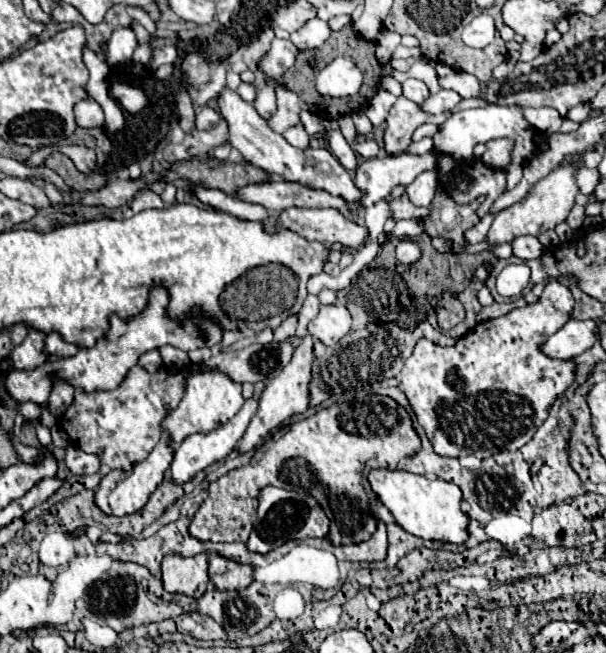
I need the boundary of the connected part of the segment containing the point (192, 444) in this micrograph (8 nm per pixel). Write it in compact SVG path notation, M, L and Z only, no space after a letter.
M247 399L245 405L241 407L241 411L239 411L233 419L229 419L225 425L217 427L215 431L211 431L211 433L207 433L207 435L195 433L195 435L187 437L181 445L177 445L177 449L175 449L175 453L173 453L173 463L171 463L171 479L173 479L177 485L185 485L185 483L189 483L197 473L201 473L205 467L209 467L209 465L213 465L213 463L225 459L225 457L235 449L237 441L243 437L247 425L249 425L249 421L251 421L251 417L253 417L255 411L257 411L255 407L257 407L255 399Z

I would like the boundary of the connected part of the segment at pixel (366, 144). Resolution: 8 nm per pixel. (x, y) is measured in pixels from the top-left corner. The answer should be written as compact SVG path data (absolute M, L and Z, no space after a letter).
M361 139L357 145L355 145L355 151L357 153L361 153L365 159L371 159L371 157L375 157L379 151L381 151L381 147L377 145L377 141L367 141L367 139Z

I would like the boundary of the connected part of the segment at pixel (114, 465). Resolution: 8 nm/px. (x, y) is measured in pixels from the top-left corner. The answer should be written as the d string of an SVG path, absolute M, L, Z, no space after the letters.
M189 365L183 371L157 371L149 373L143 367L133 367L125 381L115 391L95 391L83 393L75 391L73 405L65 411L61 425L69 433L71 441L79 445L85 453L93 453L99 457L101 467L109 469L123 469L129 471L133 465L143 461L151 449L159 443L163 431L161 421L167 413L171 413L185 391L183 377L187 373L197 373L199 365Z

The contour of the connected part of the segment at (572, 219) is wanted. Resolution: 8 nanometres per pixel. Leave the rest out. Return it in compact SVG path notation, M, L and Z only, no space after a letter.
M575 203L575 205L573 205L573 209L571 209L571 213L569 213L569 217L567 217L569 227L571 227L571 229L581 229L583 219L585 219L585 207Z

